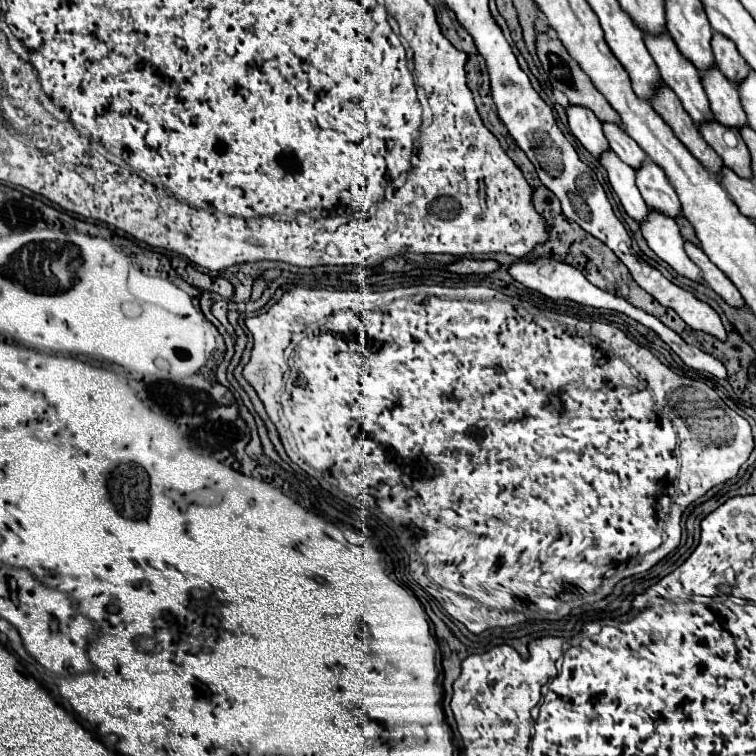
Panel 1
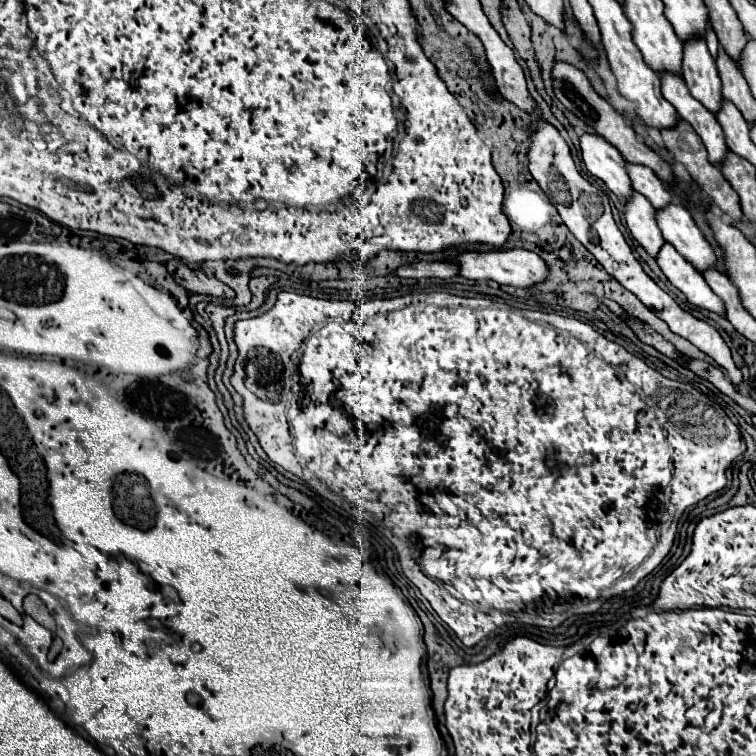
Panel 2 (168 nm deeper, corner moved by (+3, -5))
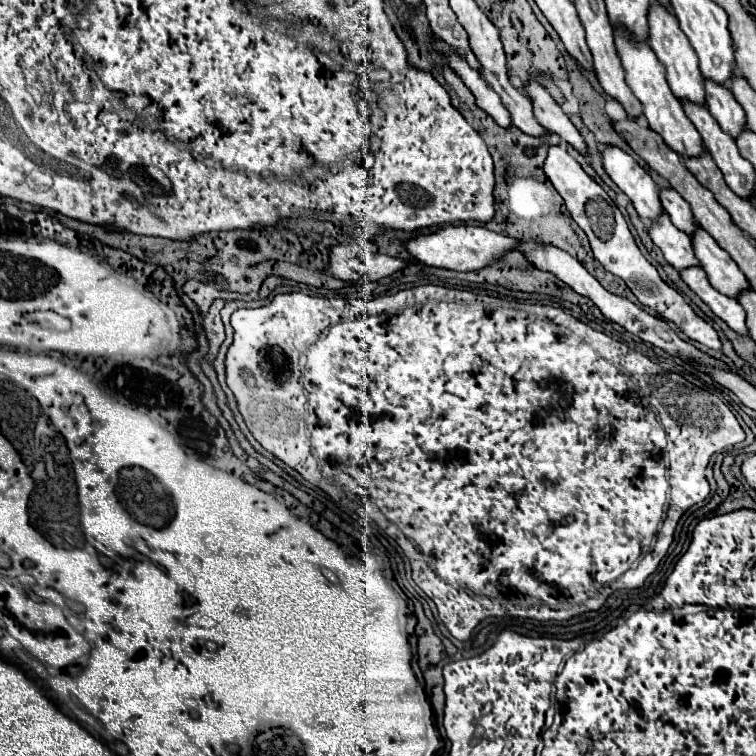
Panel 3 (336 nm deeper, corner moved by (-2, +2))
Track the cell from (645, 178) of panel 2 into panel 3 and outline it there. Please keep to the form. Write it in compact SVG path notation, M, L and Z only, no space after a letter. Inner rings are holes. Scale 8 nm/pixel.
M660 188L660 200L662 200L662 208L670 214L670 220L676 228L680 228L686 234L694 230L696 220L690 212L690 206L674 188Z

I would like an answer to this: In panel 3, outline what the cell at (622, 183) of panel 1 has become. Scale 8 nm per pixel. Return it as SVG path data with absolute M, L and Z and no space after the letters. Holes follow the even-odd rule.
M666 212L648 226L648 234L652 242L662 250L666 262L672 264L676 270L698 264L690 238L674 224L670 224L670 216L666 216Z

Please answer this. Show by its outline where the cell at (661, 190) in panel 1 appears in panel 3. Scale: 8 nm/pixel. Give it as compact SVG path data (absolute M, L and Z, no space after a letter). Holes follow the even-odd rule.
M696 226L690 234L694 254L708 276L708 282L726 296L736 296L748 288L746 276L740 272L736 262L718 246L718 242L702 228Z

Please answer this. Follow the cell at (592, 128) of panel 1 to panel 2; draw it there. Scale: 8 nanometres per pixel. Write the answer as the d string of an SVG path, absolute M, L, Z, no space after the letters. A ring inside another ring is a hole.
M583 133L581 153L583 163L591 175L599 177L619 199L631 199L633 185L625 169L625 159L611 143L595 133Z

